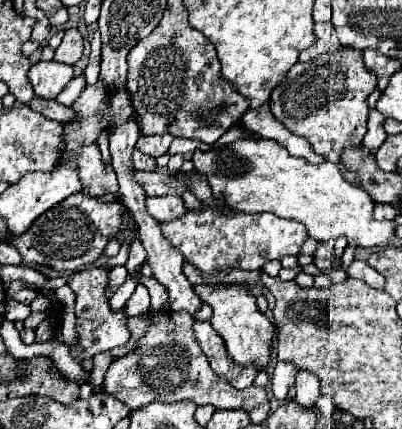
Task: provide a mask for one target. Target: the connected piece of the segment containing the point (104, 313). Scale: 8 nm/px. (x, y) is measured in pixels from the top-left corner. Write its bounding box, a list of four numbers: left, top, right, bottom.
[69,267,131,361]

